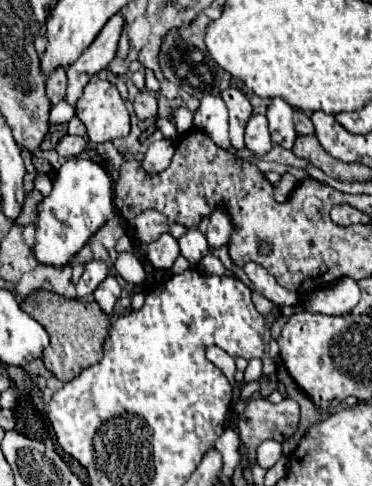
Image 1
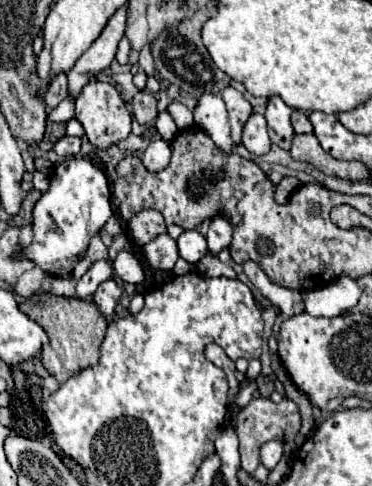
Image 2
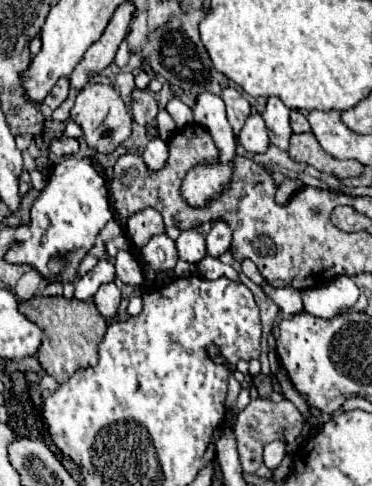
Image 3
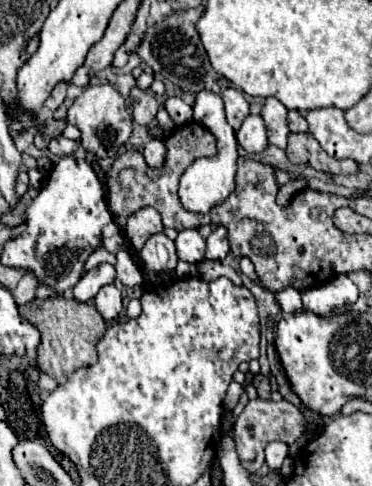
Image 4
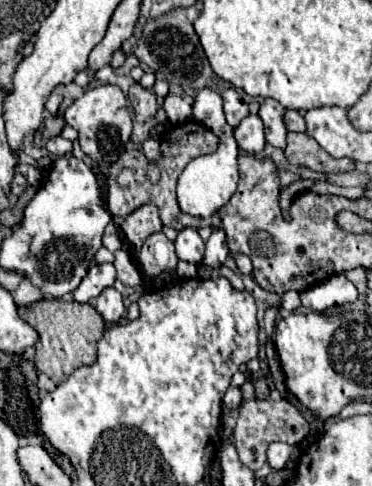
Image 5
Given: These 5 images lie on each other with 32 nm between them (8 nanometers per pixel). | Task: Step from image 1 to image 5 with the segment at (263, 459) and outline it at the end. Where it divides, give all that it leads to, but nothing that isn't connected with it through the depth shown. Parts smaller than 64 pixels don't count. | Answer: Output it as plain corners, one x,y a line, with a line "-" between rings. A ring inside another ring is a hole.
284,442
270,444
266,454
268,454
268,464
270,464
274,470
282,470
288,460
294,460
294,458
296,458
296,450
294,450
290,444
284,444

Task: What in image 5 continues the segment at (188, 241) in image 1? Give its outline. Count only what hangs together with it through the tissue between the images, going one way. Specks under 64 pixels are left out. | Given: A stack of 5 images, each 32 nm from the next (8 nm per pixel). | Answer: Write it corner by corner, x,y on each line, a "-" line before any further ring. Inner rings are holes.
184,228
178,232
176,238
176,256
184,262
192,262
192,264
200,264
202,256
204,256
204,240
200,238
198,230
194,228

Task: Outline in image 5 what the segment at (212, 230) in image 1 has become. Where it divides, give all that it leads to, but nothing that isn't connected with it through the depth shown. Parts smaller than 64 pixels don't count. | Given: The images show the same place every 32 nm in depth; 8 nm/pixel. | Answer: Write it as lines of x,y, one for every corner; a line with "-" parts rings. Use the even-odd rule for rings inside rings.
214,230
212,236
208,238
206,242
206,254
204,254
204,260
202,264
204,266
222,266
224,260
228,256
228,244
226,244
226,234
222,230

